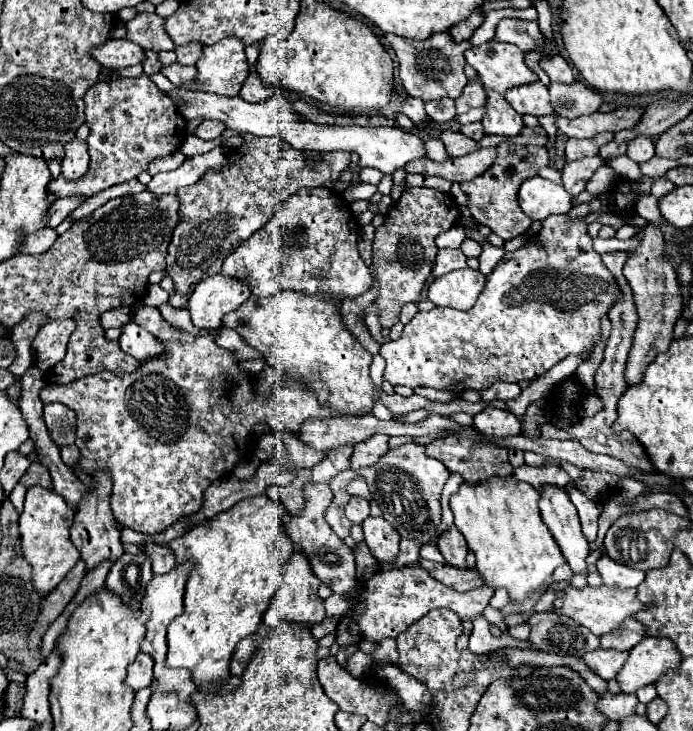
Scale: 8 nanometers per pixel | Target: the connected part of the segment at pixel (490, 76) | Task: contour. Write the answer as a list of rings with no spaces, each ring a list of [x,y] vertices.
[[[487,41],[465,53],[467,63],[477,71],[483,89],[505,95],[509,89],[533,83],[539,77],[525,65],[523,51],[517,45]]]

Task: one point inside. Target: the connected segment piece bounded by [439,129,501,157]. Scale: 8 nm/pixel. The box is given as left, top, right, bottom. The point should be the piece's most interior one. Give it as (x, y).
(456, 143)

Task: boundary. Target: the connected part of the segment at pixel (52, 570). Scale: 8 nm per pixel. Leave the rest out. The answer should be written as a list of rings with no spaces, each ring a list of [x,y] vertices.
[[[37,485],[27,489],[25,507],[19,517],[19,533],[21,533],[23,555],[33,565],[33,585],[43,595],[47,595],[51,589],[55,589],[55,585],[81,559],[79,549],[75,549],[75,545],[71,543],[71,537],[69,537],[73,517],[75,517],[75,511],[63,501],[63,497],[59,493],[45,489],[45,487],[37,487]]]

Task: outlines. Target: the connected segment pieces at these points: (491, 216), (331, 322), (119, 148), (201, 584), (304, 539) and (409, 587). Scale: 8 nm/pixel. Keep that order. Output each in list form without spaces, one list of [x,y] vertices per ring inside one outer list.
[[[503,141],[499,145],[499,157],[497,157],[495,165],[491,169],[487,169],[487,173],[483,173],[481,177],[461,183],[463,193],[469,197],[467,207],[473,215],[473,219],[479,221],[481,225],[487,225],[495,235],[499,235],[505,241],[509,241],[517,235],[523,235],[531,227],[533,219],[527,217],[523,213],[523,209],[519,207],[517,191],[525,179],[537,175],[537,169],[547,167],[547,165],[549,165],[549,155],[547,155],[545,147],[515,145],[511,141]]]
[[[279,291],[277,295],[265,299],[249,297],[239,309],[223,317],[223,325],[241,333],[245,341],[259,349],[265,361],[271,367],[283,371],[285,377],[305,377],[303,381],[317,393],[321,401],[327,401],[333,409],[339,409],[343,413],[365,415],[371,411],[371,403],[375,399],[381,399],[393,415],[417,409],[441,415],[453,415],[459,411],[477,415],[487,407],[485,401],[469,403],[459,397],[447,403],[435,403],[421,395],[377,395],[369,379],[371,353],[345,329],[339,315],[339,305],[319,301],[319,297],[307,297],[299,291]]]
[[[141,75],[137,79],[111,79],[107,83],[99,81],[85,95],[85,115],[87,115],[87,125],[91,129],[87,137],[87,147],[91,155],[87,177],[81,177],[79,181],[63,181],[63,175],[61,175],[57,181],[51,181],[47,189],[53,191],[57,197],[67,197],[67,195],[91,197],[107,187],[135,179],[139,173],[147,171],[153,159],[167,157],[169,153],[177,151],[187,137],[187,121],[179,113],[177,105],[169,101],[169,97],[163,91],[159,91],[159,87],[147,75]]]
[[[263,493],[239,501],[207,525],[193,527],[169,543],[177,561],[191,559],[195,567],[185,585],[185,611],[167,627],[165,667],[189,669],[198,689],[215,693],[227,683],[229,661],[237,643],[259,629],[275,597],[281,569],[293,555],[281,517],[283,505]]]
[[[309,483],[303,487],[303,497],[305,497],[305,507],[297,515],[287,515],[285,529],[295,549],[309,559],[313,573],[323,583],[327,583],[333,589],[333,593],[345,595],[357,585],[357,567],[355,567],[353,551],[343,543],[343,539],[335,535],[335,531],[325,521],[325,511],[333,501],[333,491],[327,483]]]
[[[419,563],[401,567],[401,569],[391,569],[391,571],[377,571],[373,577],[361,583],[361,591],[359,591],[361,601],[357,601],[357,607],[361,607],[361,615],[357,615],[359,635],[375,643],[389,639],[389,637],[397,637],[399,631],[415,623],[427,611],[433,611],[439,607],[451,609],[461,619],[471,621],[473,617],[483,613],[483,609],[489,605],[491,595],[493,595],[493,589],[487,589],[487,585],[477,587],[467,593],[453,591],[451,587],[435,581],[425,569],[419,567]]]

